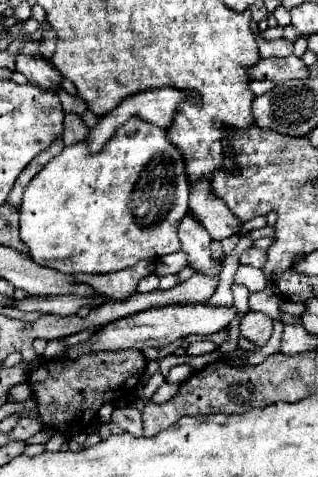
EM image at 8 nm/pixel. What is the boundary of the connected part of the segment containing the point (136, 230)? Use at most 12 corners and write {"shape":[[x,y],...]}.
{"shape":[[128,120],[28,184],[36,264],[108,274],[180,250],[190,184]]}

